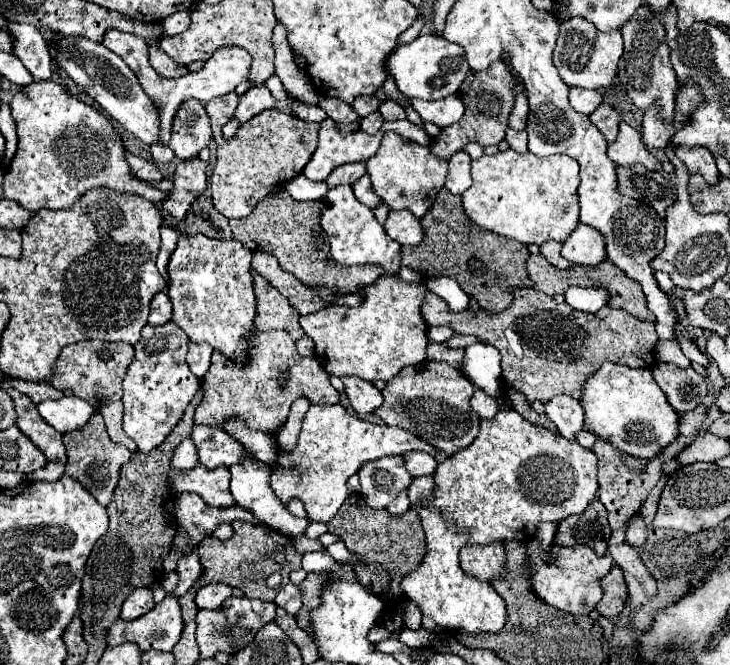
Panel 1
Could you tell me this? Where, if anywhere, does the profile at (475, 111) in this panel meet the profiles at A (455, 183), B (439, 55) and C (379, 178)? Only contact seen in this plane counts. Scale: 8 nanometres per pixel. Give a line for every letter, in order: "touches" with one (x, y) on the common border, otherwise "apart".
A: touches (454, 153)
B: touches (463, 80)
C: touches (436, 154)

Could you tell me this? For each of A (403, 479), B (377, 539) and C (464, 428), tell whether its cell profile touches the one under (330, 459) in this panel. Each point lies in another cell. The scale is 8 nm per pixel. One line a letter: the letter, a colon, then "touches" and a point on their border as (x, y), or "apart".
A: touches (379, 458)
B: touches (339, 508)
C: touches (415, 436)

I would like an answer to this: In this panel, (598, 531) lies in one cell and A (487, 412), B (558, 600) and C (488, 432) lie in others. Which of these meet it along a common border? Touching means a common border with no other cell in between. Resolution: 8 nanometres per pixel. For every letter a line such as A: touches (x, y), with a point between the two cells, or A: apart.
A: apart
B: touches (580, 545)
C: touches (579, 512)

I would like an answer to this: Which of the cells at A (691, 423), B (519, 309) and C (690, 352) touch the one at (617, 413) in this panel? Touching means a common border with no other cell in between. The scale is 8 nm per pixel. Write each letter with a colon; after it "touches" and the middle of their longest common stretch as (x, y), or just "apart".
A: touches (677, 425)
B: touches (612, 362)
C: apart

